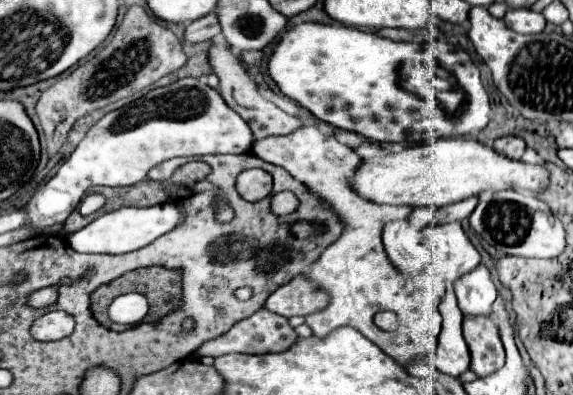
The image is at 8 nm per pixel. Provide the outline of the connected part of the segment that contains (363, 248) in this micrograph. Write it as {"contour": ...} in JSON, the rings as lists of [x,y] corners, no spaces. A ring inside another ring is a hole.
{"contour":[[[300,127],[296,129],[294,133],[288,133],[288,135],[272,135],[272,137],[264,137],[260,141],[254,141],[252,145],[252,153],[256,157],[260,157],[262,161],[266,163],[274,163],[278,167],[284,167],[296,181],[300,181],[302,185],[308,187],[310,193],[314,193],[316,197],[320,197],[326,207],[330,207],[338,219],[342,221],[344,225],[344,231],[342,235],[326,247],[326,251],[312,263],[312,267],[308,269],[306,277],[310,277],[312,283],[318,285],[318,289],[326,291],[330,301],[324,309],[320,311],[314,311],[310,315],[306,315],[306,325],[314,331],[316,337],[324,337],[324,333],[336,329],[336,327],[342,327],[342,325],[350,325],[354,329],[358,329],[364,337],[368,337],[372,343],[376,343],[386,355],[390,355],[398,365],[402,365],[410,375],[414,377],[428,377],[430,375],[430,369],[424,369],[424,363],[422,359],[426,355],[430,355],[432,351],[436,351],[436,345],[438,345],[438,335],[440,335],[440,327],[442,327],[442,315],[438,311],[438,305],[440,305],[440,299],[430,293],[430,291],[438,291],[439,285],[441,285],[441,293],[443,292],[443,299],[446,293],[446,282],[442,275],[442,261],[436,259],[434,255],[434,247],[436,245],[442,245],[442,243],[436,243],[436,241],[426,241],[426,235],[422,229],[420,231],[410,227],[408,223],[408,213],[412,211],[413,207],[402,207],[402,205],[376,205],[372,201],[366,201],[362,199],[358,193],[352,191],[350,187],[350,175],[354,173],[354,169],[358,167],[360,163],[360,157],[346,145],[342,145],[340,141],[336,141],[334,135],[324,135],[320,133],[316,127]],[[394,219],[400,219],[400,221],[406,221],[408,223],[408,229],[406,229],[406,235],[404,235],[404,249],[402,249],[402,257],[394,257],[398,259],[396,265],[392,261],[392,257],[384,251],[384,225],[394,221]],[[406,244],[419,245],[420,248],[425,248],[429,253],[427,258],[410,258],[410,262],[406,259]],[[378,311],[394,311],[398,315],[398,323],[400,327],[392,333],[386,333],[382,329],[378,329],[374,323],[372,323],[372,317],[378,313]]]}

